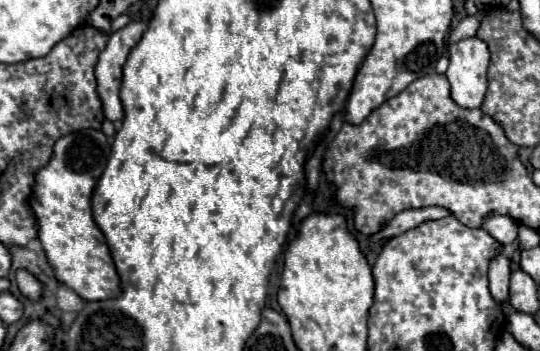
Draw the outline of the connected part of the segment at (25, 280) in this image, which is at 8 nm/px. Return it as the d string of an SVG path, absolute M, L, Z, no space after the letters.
M19 270L19 272L17 272L17 284L19 284L21 294L25 294L27 298L31 298L31 300L41 298L43 288L41 288L41 284L35 280L35 276L31 276L29 272Z

